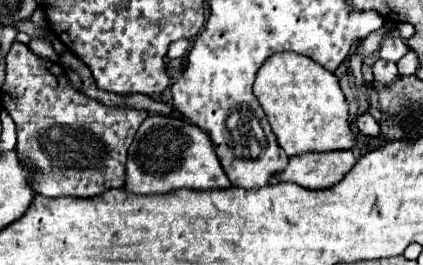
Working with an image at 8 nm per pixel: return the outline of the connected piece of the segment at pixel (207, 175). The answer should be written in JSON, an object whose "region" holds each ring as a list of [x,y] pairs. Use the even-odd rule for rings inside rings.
{"region":[[[149,115],[137,129],[127,151],[125,173],[123,189],[135,195],[161,195],[177,189],[207,191],[233,187],[223,167],[219,167],[219,159],[215,159],[215,149],[207,135],[185,119],[163,115]]]}

